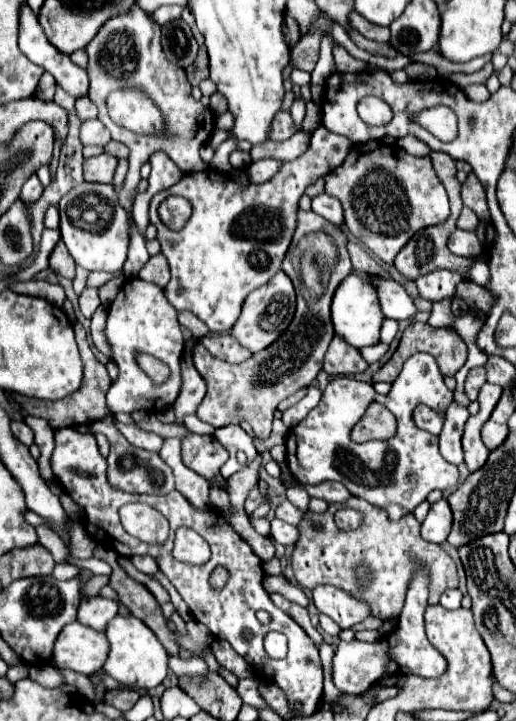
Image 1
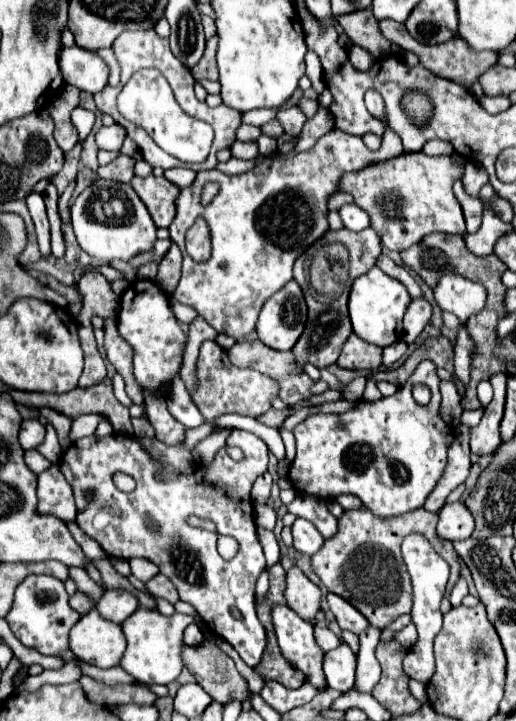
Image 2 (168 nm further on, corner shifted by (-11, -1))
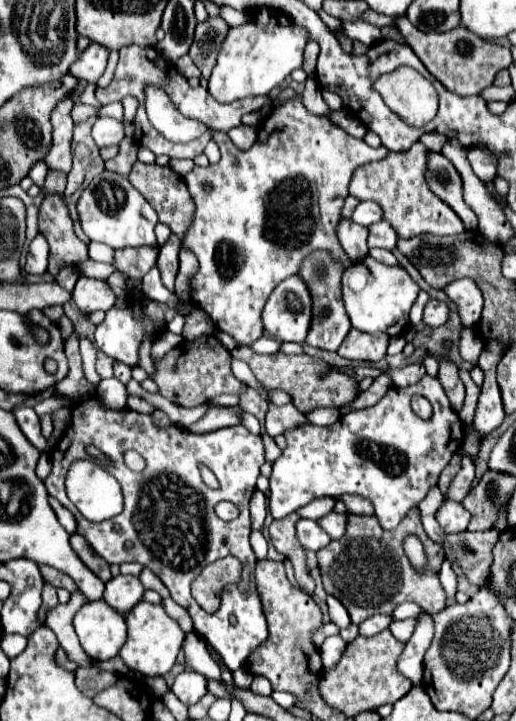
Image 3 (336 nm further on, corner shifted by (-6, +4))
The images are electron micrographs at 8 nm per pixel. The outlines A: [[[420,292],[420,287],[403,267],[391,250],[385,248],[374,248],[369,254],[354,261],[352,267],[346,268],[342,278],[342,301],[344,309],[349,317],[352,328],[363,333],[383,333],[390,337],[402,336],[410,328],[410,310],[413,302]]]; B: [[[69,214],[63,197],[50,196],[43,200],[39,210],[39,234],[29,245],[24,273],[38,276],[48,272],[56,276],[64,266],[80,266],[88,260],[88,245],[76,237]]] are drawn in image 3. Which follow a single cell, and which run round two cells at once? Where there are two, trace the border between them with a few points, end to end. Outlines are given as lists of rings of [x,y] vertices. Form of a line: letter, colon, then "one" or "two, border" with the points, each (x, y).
A: two, border (368, 255), (385, 264), (399, 266)
B: two, border (39, 234), (43, 235), (49, 249), (48, 271)

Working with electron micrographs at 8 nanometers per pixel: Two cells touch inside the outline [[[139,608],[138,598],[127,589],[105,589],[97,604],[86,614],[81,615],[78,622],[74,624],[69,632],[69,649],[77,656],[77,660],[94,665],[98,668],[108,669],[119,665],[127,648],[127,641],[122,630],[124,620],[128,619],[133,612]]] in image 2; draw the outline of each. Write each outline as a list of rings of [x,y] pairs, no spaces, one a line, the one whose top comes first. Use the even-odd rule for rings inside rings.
[[[105,589],[94,606],[104,618],[123,624],[139,608],[138,598],[127,589]]]
[[[95,607],[81,615],[69,632],[69,649],[77,656],[77,660],[108,669],[119,665],[127,648],[127,641],[122,625],[114,623],[101,616]]]

